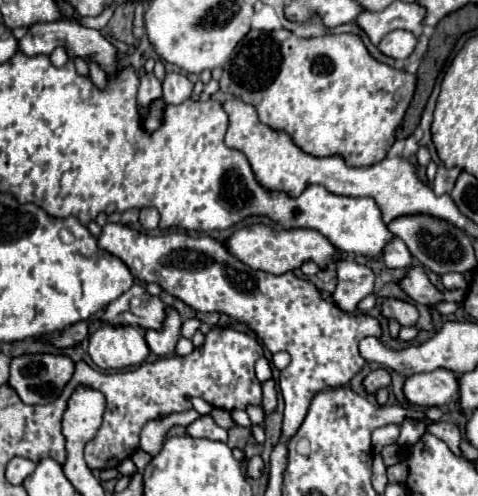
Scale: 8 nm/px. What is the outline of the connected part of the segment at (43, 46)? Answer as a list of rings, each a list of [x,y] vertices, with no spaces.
[[[61,20],[61,22],[53,22],[53,24],[33,24],[29,26],[27,34],[19,40],[19,50],[25,52],[27,56],[37,56],[37,54],[51,54],[57,46],[67,46],[69,50],[69,56],[81,56],[85,60],[93,58],[101,64],[101,68],[107,72],[107,76],[113,74],[113,70],[117,68],[117,62],[115,62],[115,46],[109,44],[109,40],[105,40],[99,30],[89,30],[89,28],[81,28],[79,24],[75,22],[69,22],[69,20]]]

